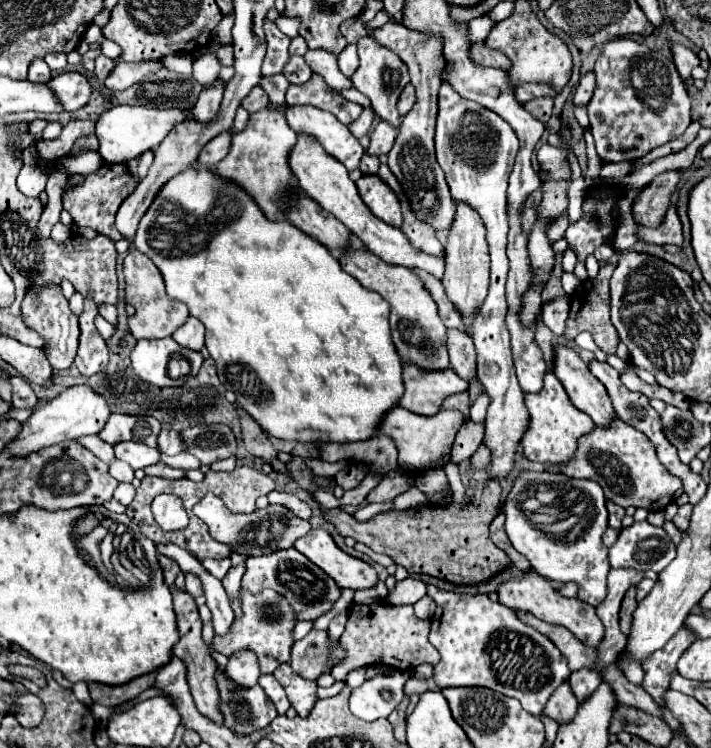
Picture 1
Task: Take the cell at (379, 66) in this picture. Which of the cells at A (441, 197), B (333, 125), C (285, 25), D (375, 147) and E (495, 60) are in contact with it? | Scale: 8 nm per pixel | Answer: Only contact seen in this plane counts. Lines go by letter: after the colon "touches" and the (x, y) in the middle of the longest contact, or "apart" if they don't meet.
A: touches (393, 52)
B: apart
C: apart
D: touches (390, 122)
E: apart

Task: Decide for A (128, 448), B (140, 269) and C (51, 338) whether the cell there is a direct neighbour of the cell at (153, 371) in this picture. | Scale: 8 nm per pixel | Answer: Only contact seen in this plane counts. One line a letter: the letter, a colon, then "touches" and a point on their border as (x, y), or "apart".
A: apart
B: touches (154, 338)
C: apart

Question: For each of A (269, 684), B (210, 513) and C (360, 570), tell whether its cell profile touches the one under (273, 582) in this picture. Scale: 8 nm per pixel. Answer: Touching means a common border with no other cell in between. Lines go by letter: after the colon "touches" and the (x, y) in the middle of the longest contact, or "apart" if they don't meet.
A: apart
B: touches (269, 551)
C: touches (318, 566)

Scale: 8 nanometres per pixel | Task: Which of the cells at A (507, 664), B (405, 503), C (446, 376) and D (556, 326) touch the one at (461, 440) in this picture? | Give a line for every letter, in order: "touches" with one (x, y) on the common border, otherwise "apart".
A: apart
B: apart
C: apart
D: apart

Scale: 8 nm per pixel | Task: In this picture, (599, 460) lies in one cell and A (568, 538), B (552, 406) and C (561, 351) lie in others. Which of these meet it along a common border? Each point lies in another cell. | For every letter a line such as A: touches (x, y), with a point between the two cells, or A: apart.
A: touches (580, 478)
B: touches (575, 449)
C: touches (607, 423)

